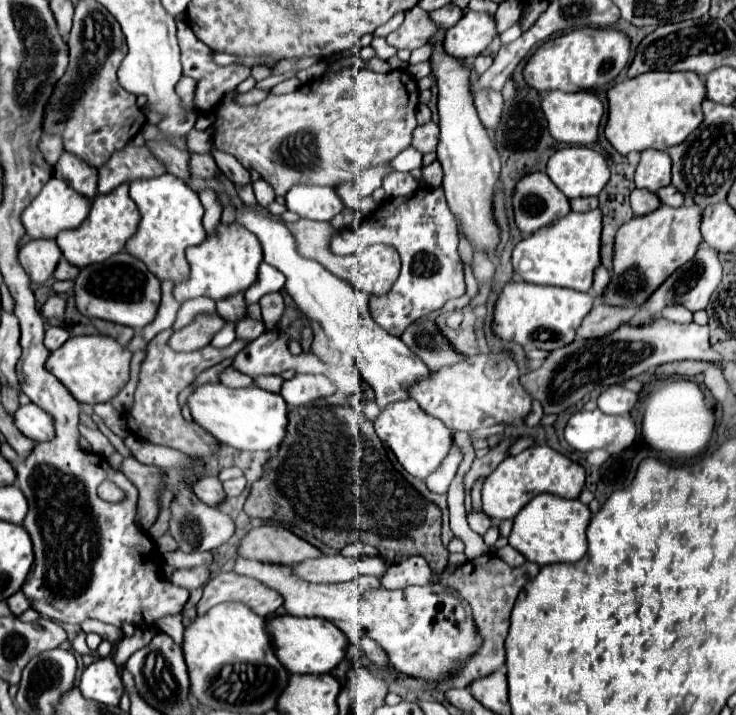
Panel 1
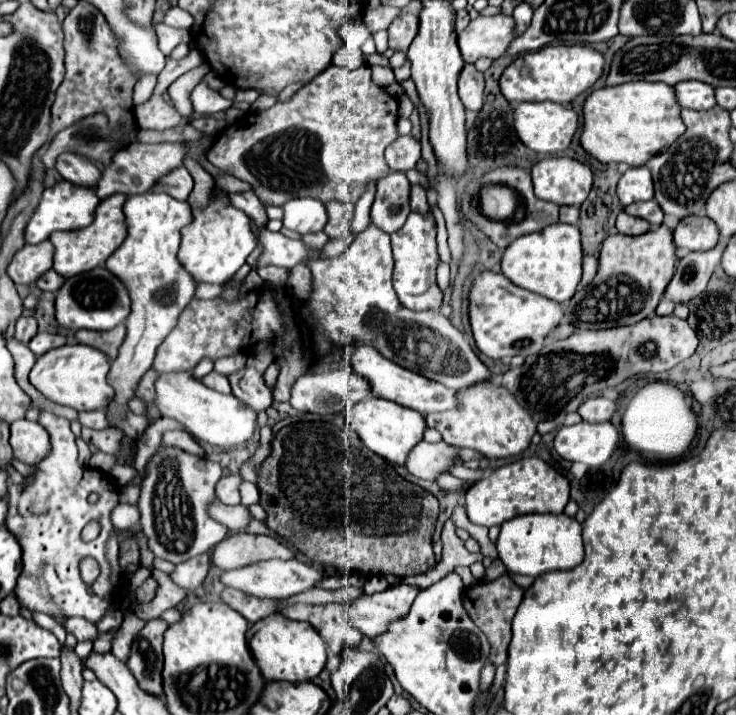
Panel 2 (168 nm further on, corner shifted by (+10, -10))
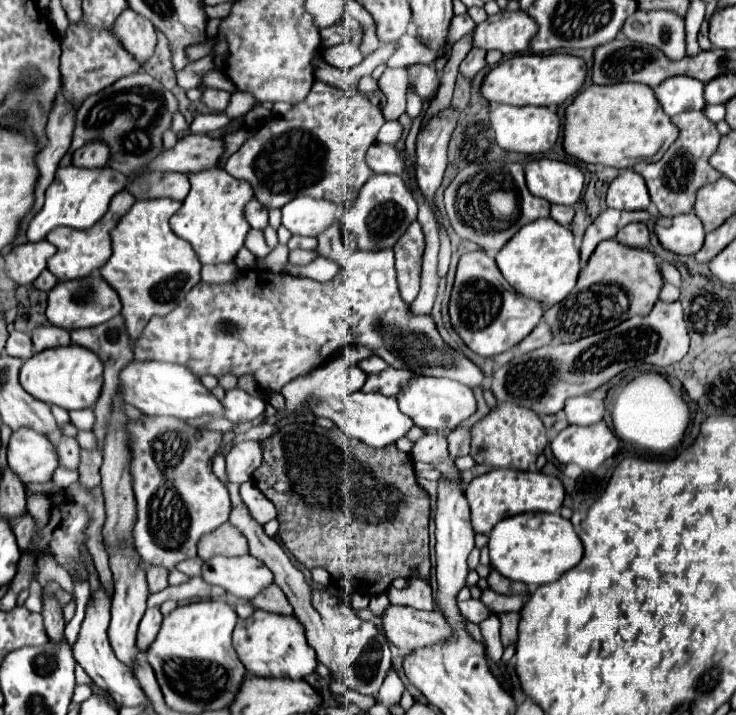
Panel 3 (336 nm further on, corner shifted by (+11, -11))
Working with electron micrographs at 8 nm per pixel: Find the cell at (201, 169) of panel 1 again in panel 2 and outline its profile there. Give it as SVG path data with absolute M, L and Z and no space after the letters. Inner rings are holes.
M181 166L177 170L165 174L159 180L159 184L155 182L155 186L151 190L153 192L165 192L165 194L177 198L177 200L187 200L189 192L193 190L193 178L191 178L189 170L185 166Z

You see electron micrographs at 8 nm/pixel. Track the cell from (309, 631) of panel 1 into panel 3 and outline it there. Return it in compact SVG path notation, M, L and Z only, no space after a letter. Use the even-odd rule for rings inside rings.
M256 609L248 619L238 621L232 639L240 661L244 663L248 673L256 677L304 679L306 675L314 673L318 665L316 651L310 647L306 631L294 615L276 615Z

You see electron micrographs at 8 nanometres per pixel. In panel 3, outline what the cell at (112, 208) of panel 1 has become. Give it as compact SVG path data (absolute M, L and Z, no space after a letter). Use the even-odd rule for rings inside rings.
M120 191L112 197L110 201L110 207L108 207L108 213L90 229L86 231L78 231L78 229L68 229L68 227L58 227L58 229L52 229L46 239L58 247L56 255L52 259L48 259L48 269L58 277L58 281L68 281L68 279L80 279L80 277L86 277L90 275L94 269L100 269L108 257L112 255L112 239L110 239L110 231L116 227L116 223L120 221L120 217L132 207L134 203L134 195L130 191Z

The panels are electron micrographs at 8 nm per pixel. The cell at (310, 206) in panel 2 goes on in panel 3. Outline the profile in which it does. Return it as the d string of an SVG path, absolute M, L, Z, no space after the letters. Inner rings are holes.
M296 197L282 207L282 225L292 235L316 237L334 221L336 205L318 199Z

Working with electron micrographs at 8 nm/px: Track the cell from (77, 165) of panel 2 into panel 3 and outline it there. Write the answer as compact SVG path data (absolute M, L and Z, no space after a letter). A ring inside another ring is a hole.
M88 143L74 151L72 155L72 165L74 167L84 167L84 169L102 169L108 159L108 147L104 143Z

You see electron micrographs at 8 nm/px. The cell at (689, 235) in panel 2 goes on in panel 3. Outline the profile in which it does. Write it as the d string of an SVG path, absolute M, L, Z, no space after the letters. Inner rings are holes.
M694 213L660 217L656 223L660 243L676 255L694 255L704 245L704 227Z

